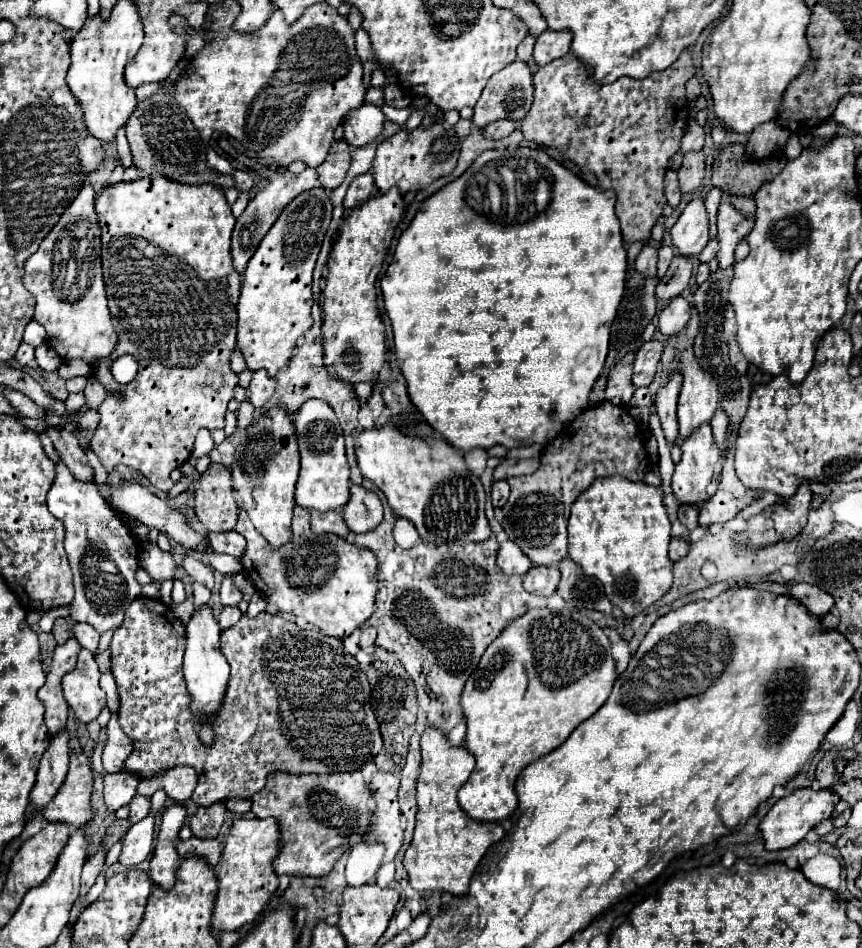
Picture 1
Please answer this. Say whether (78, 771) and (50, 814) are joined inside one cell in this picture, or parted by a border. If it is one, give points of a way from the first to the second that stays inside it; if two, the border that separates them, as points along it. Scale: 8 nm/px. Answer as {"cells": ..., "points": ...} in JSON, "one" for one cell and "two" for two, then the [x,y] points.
{"cells":"one","points":[[61,815]]}

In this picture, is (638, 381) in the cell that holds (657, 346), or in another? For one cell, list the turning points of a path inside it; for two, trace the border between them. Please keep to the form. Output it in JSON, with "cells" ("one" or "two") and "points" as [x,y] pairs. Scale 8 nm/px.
{"cells":"one","points":[[643,378]]}

